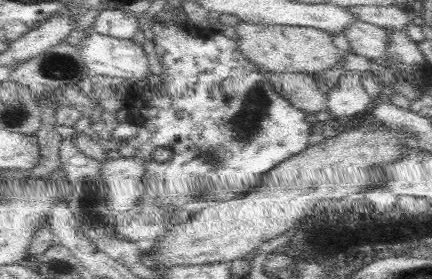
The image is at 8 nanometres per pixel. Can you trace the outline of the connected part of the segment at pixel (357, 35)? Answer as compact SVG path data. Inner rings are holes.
M360 20L352 21L342 31L349 41L351 51L369 60L378 61L385 57L388 47L388 32L383 27Z

